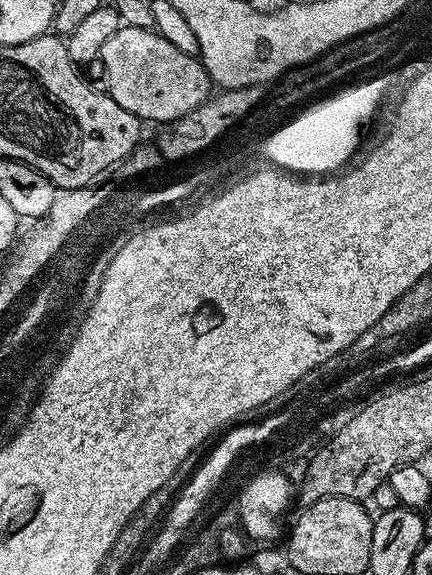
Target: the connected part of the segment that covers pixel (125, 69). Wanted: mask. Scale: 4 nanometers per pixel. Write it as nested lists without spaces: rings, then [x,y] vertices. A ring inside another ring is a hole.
[[[121,25],[120,30],[106,40],[99,61],[104,62],[104,74],[108,77],[107,93],[122,104],[126,112],[145,123],[167,124],[178,116],[186,116],[186,112],[198,108],[210,97],[210,79],[204,63],[199,57],[178,52],[170,40],[155,30]]]

